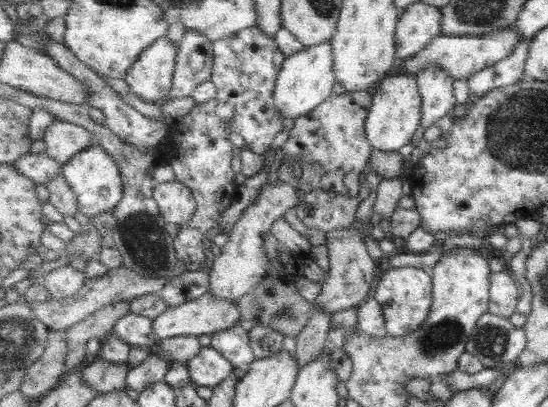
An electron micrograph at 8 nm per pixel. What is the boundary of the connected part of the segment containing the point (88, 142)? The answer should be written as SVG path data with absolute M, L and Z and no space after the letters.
M59 119L49 127L43 140L47 153L63 164L97 144L96 135L86 127Z

